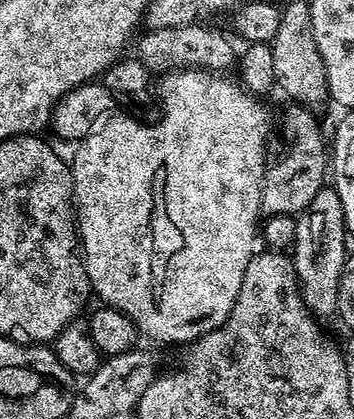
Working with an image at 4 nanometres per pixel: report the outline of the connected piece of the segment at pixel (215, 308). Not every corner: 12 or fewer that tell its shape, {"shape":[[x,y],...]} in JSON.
{"shape":[[168,73],[70,162],[94,296],[221,327],[257,252],[271,113]]}

